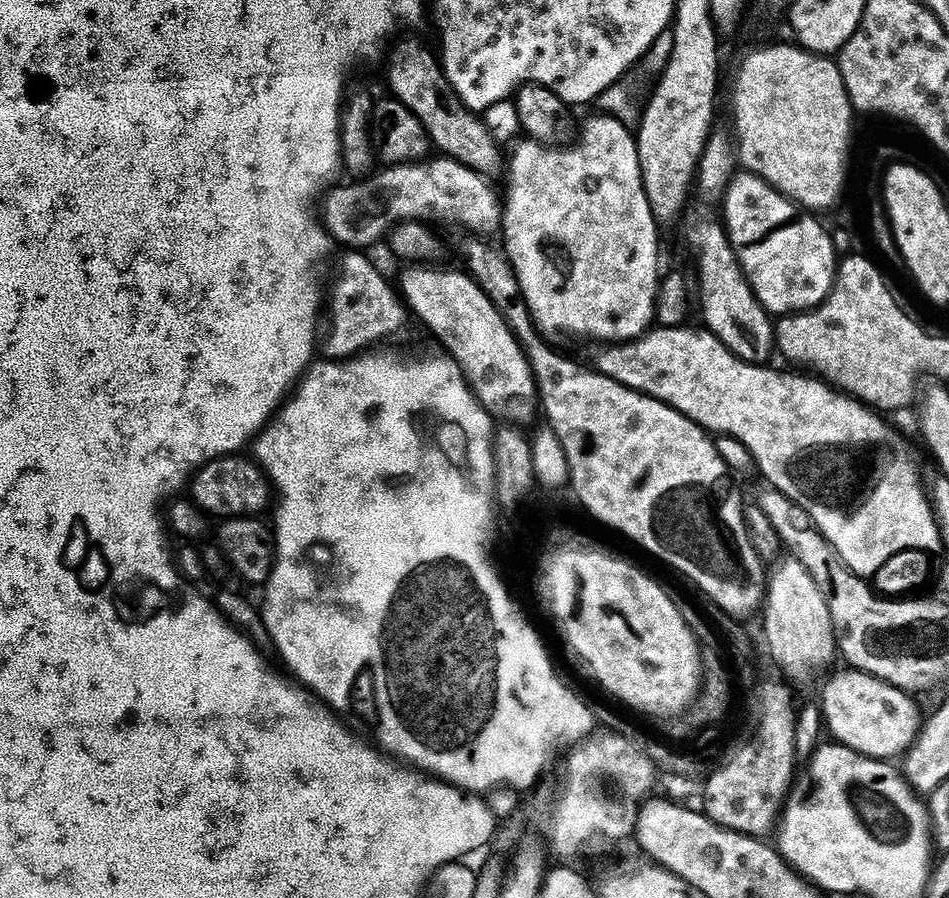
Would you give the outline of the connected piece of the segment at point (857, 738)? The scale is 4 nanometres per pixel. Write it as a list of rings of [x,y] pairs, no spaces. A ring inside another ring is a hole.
[[[847,670],[840,672],[832,680],[832,685],[824,692],[822,703],[823,723],[827,731],[832,731],[831,739],[837,744],[859,752],[861,756],[869,756],[871,760],[895,761],[895,756],[903,757],[916,743],[922,731],[920,708],[915,704],[913,697],[903,688],[895,688],[885,680],[878,679],[865,672]]]

